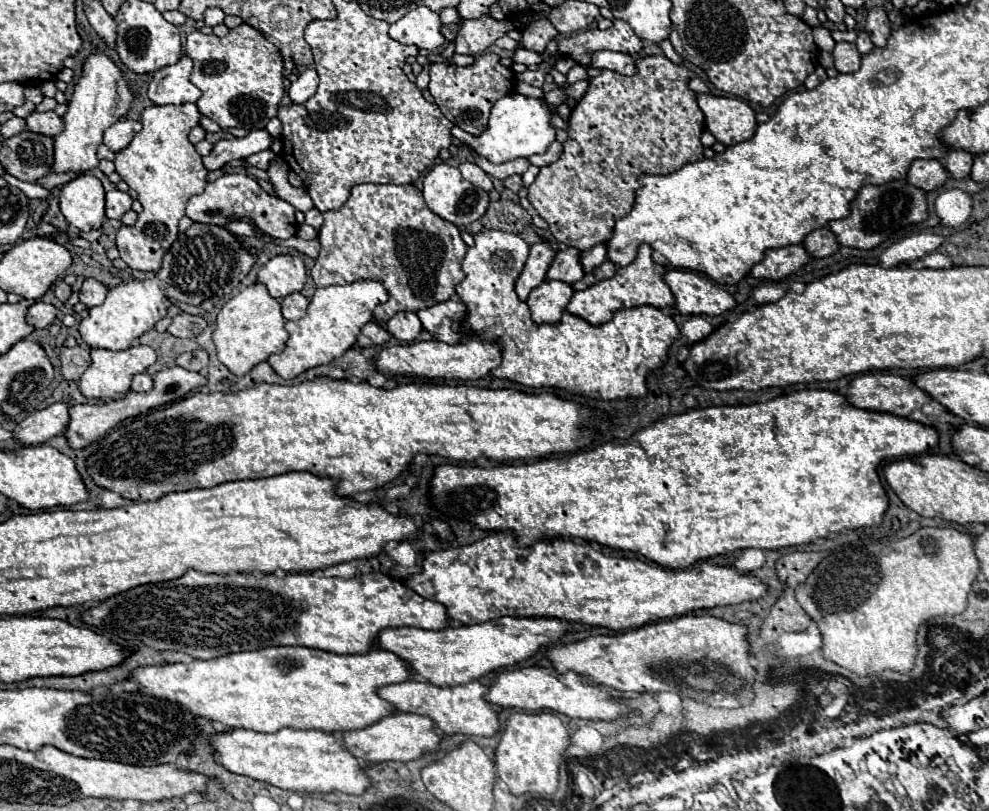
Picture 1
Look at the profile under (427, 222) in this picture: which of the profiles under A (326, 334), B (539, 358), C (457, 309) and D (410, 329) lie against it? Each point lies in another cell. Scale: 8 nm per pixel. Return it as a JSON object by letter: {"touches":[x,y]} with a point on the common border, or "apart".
{"A":{"touches":[363,280]},"B":{"touches":[462,270]},"C":{"touches":[436,303]},"D":{"touches":[400,311]}}

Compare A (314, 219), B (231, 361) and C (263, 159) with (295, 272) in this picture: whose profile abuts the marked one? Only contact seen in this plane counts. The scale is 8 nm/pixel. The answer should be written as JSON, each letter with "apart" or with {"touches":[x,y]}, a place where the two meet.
{"A":"apart","B":{"touches":[267,291]},"C":"apart"}

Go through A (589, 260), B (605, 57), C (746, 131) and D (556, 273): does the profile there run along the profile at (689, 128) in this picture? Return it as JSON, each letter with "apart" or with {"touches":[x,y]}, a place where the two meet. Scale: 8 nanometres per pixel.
{"A":{"touches":[592,247]},"B":{"touches":[622,73]},"C":{"touches":[701,110]},"D":{"touches":[572,247]}}

